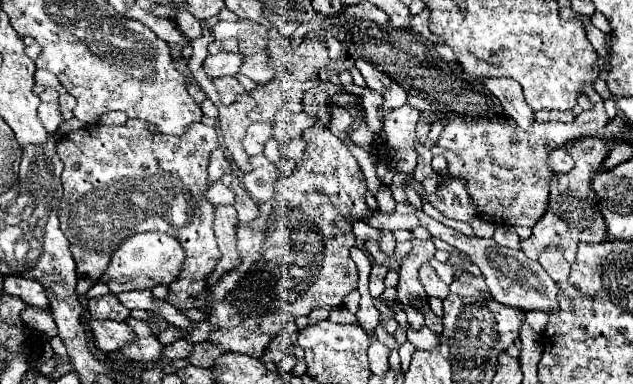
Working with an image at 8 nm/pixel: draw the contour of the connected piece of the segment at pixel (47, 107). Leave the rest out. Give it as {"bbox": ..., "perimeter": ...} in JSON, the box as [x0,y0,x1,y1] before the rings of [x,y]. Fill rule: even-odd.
{"bbox":[39,102,63,132],"perimeter":[[[55,102],[41,104],[39,106],[39,118],[41,118],[43,126],[47,128],[47,132],[55,132],[57,126],[63,122],[63,116],[59,114],[59,106]]]}

